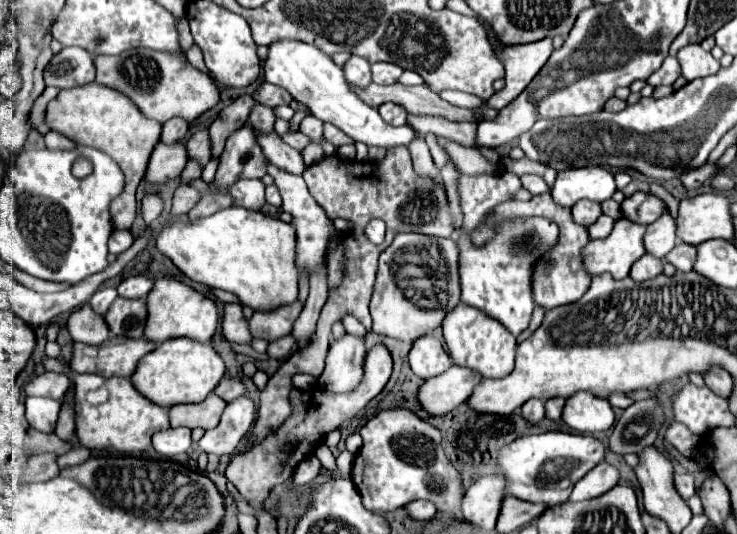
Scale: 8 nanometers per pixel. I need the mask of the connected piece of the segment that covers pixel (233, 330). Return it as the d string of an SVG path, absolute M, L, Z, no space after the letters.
M225 304L223 308L223 336L231 342L249 344L251 332L247 332L247 320L243 318L241 304Z

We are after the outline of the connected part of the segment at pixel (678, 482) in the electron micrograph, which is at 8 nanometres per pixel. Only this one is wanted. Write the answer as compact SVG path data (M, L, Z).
M685 472L685 474L675 474L675 488L679 490L679 494L683 496L683 500L689 500L695 492L697 492L697 486L695 486L695 480L693 480L693 474L691 472Z

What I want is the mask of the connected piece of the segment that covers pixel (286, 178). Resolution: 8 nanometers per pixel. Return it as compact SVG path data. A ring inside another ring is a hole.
M267 164L267 174L273 178L273 184L279 188L283 198L283 210L293 216L293 226L297 230L297 268L305 266L309 274L317 268L323 254L329 248L329 220L323 212L323 208L313 200L313 196L307 190L307 184L301 176L293 176L287 170L275 168L273 164Z

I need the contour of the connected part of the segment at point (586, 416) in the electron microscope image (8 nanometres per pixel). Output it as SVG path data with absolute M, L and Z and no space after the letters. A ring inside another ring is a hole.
M575 392L563 408L563 422L581 434L605 432L613 426L613 420L611 404L589 392Z

